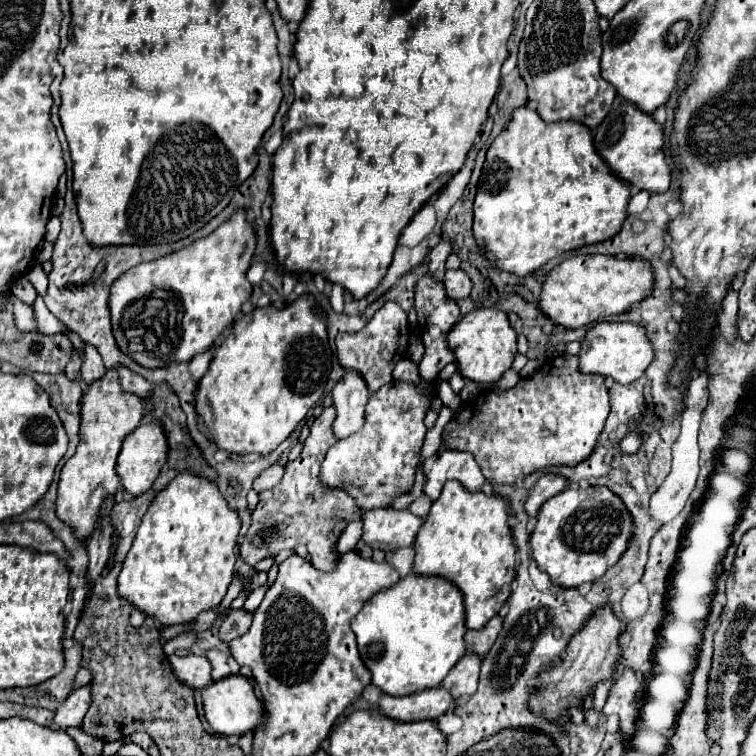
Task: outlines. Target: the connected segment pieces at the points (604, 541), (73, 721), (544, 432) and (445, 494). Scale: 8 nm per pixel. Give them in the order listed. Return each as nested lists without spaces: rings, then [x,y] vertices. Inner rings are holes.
[[[567,487],[541,505],[537,513],[537,525],[529,537],[531,557],[537,567],[549,575],[551,583],[559,587],[593,583],[621,559],[631,537],[631,527],[631,513],[607,487]]]
[[[89,685],[73,691],[61,707],[57,707],[53,723],[59,729],[69,729],[69,727],[81,727],[81,719],[85,717],[85,711],[89,709]]]
[[[561,355],[549,359],[535,371],[531,379],[529,377],[521,379],[513,389],[493,391],[463,403],[459,411],[453,415],[453,419],[445,425],[443,445],[445,449],[453,451],[469,451],[479,463],[483,477],[489,483],[515,485],[533,471],[559,465],[575,467],[581,461],[585,461],[591,455],[597,437],[603,431],[607,415],[609,415],[609,393],[601,375],[581,375],[577,371],[577,357]]]
[[[447,481],[413,543],[413,573],[445,577],[463,593],[467,629],[483,629],[511,593],[517,549],[507,517],[509,511],[505,511],[505,503],[495,495],[487,497],[481,491],[469,493],[457,481]]]

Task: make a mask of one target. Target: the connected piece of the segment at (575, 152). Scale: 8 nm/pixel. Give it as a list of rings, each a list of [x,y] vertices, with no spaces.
[[[519,107],[487,151],[473,201],[473,235],[495,269],[525,277],[557,255],[617,235],[627,217],[629,197],[629,187],[617,183],[593,151],[593,137],[587,127],[573,121],[549,125],[531,107]]]

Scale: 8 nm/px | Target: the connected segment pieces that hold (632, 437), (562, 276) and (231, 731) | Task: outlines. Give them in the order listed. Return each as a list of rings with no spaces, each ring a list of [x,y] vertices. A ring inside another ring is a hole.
[[[629,433],[629,435],[621,441],[621,449],[623,449],[625,453],[635,453],[635,451],[639,449],[639,445],[641,445],[641,437],[639,437],[637,433]]]
[[[575,255],[547,273],[537,309],[565,329],[591,325],[601,317],[629,311],[645,299],[653,287],[653,271],[641,259],[617,259],[611,255]]]
[[[241,673],[227,675],[227,677],[219,679],[219,681],[213,681],[211,685],[207,685],[201,691],[201,699],[203,699],[205,719],[209,721],[209,725],[213,727],[215,733],[225,735],[225,737],[245,735],[247,731],[253,731],[257,727],[257,723],[261,723],[265,719],[261,701],[255,697],[253,687],[249,685],[249,679],[245,675],[241,675]]]

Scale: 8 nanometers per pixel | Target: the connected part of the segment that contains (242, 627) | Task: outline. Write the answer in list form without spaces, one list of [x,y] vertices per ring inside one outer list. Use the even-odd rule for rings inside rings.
[[[243,609],[239,611],[231,611],[225,621],[221,623],[221,629],[219,629],[219,637],[227,643],[227,641],[233,641],[237,639],[239,635],[243,635],[247,629],[249,629],[249,623],[251,623],[251,613],[245,613]]]

